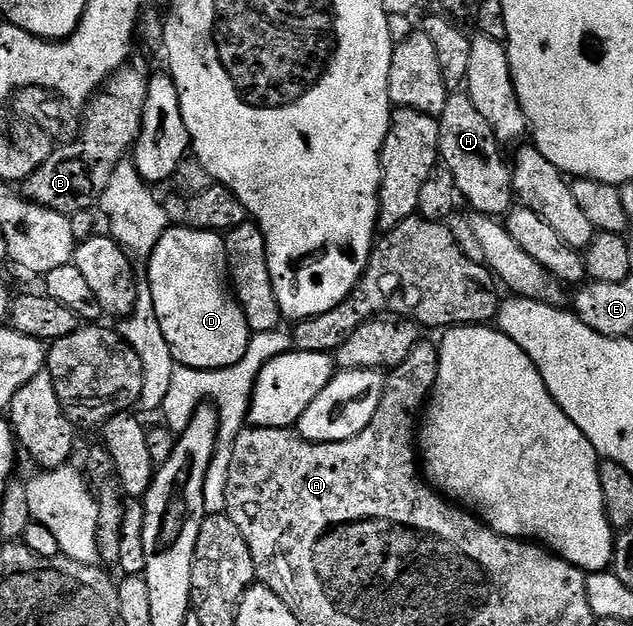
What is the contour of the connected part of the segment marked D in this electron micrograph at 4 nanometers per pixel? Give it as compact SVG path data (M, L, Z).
M169 227L161 235L157 247L153 247L153 255L145 263L145 269L145 283L153 295L157 323L161 323L165 343L169 343L176 362L185 368L195 369L221 369L237 364L250 345L252 331L229 284L223 237L208 229Z

